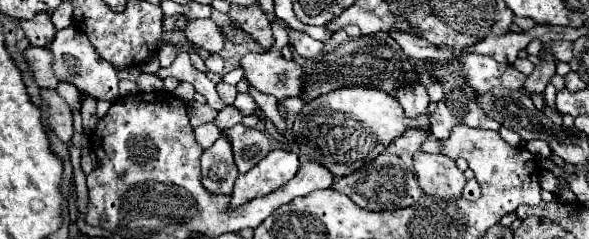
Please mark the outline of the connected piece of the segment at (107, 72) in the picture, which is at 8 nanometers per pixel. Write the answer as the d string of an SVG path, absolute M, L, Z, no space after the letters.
M75 26L63 28L63 30L57 32L49 50L53 54L53 72L55 72L59 82L69 82L69 84L77 86L81 94L89 94L97 100L115 102L119 98L117 72L113 72L113 66L99 56L99 52L89 42L85 32L79 32Z

